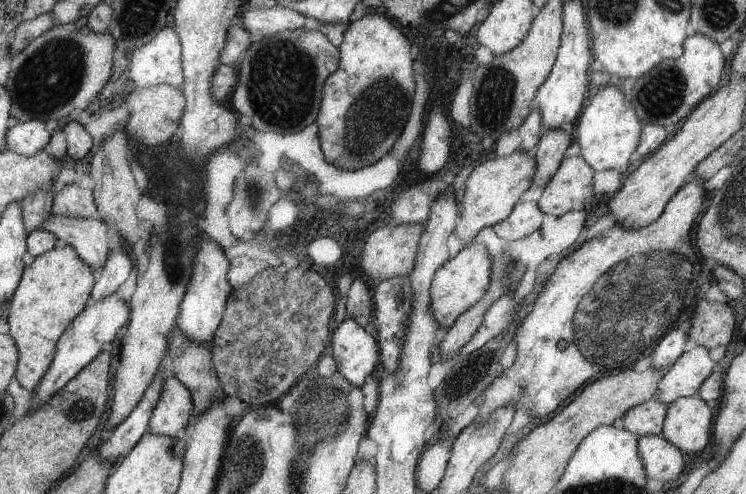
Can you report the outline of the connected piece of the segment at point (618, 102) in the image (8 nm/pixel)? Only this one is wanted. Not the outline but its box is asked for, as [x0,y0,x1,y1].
[571,85,643,173]

